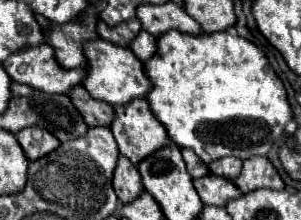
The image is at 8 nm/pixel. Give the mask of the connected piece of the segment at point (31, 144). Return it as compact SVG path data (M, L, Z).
M26 127L24 131L18 131L16 139L22 145L22 149L30 161L40 159L40 157L44 157L50 151L60 147L60 141L50 131L36 129L36 127L30 127L30 129Z

